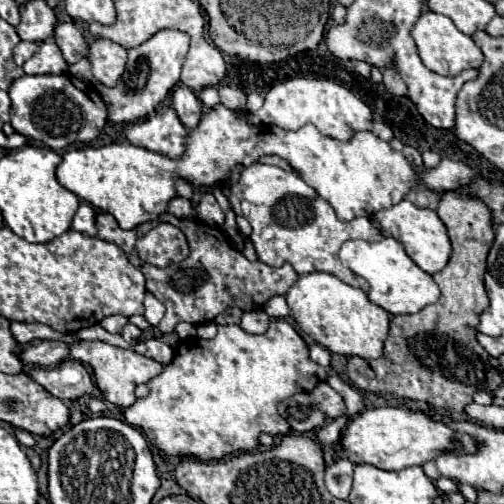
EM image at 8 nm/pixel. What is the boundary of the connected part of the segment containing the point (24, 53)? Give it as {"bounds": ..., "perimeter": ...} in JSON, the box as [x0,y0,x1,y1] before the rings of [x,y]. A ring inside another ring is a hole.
{"bounds":[14,42,38,66],"perimeter":[[[20,42],[20,44],[14,48],[14,62],[16,62],[18,66],[22,66],[36,50],[38,50],[38,44],[34,44],[34,42]]]}

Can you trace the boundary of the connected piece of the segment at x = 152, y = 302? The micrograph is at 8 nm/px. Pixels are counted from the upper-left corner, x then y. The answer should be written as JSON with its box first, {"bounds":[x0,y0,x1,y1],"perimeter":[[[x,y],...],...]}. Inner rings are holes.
{"bounds":[144,294,164,326],"perimeter":[[[148,294],[146,300],[144,300],[144,308],[146,308],[144,318],[146,318],[152,326],[158,326],[158,322],[160,322],[162,316],[164,316],[164,304],[158,302],[152,294]]]}

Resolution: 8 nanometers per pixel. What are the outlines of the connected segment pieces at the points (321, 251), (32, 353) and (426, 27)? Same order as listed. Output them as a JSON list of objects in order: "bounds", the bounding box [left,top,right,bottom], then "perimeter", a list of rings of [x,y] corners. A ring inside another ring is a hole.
[{"bounds":[230,164,382,290],"perimeter":[[[252,164],[244,168],[238,184],[234,184],[230,194],[230,204],[236,214],[248,218],[252,226],[252,242],[258,258],[268,266],[282,266],[290,262],[298,274],[308,272],[328,272],[338,276],[342,282],[368,290],[368,282],[356,276],[352,270],[344,268],[338,250],[340,246],[354,236],[370,236],[370,240],[382,240],[382,232],[366,216],[354,218],[352,222],[342,222],[336,218],[334,208],[318,196],[318,192],[308,186],[300,176],[286,172],[278,166]]]},{"bounds":[22,340,69,366],"perimeter":[[[44,340],[38,346],[30,346],[22,352],[22,362],[38,364],[38,366],[52,366],[60,364],[69,356],[69,346],[62,341]]]},{"bounds":[412,12,484,76],"perimeter":[[[424,12],[418,18],[418,22],[412,28],[412,38],[416,42],[416,48],[418,48],[422,62],[430,70],[434,70],[442,76],[456,76],[466,68],[478,68],[484,60],[482,50],[474,44],[474,40],[468,34],[460,32],[448,16],[442,16],[442,14],[436,14],[436,12]]]}]

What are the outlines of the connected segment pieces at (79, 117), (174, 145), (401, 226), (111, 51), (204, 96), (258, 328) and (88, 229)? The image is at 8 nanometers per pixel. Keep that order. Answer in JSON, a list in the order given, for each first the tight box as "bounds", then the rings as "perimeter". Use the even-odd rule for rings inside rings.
[{"bounds":[10,74,108,152],"perimeter":[[[70,74],[22,76],[10,86],[10,124],[22,136],[44,142],[54,152],[64,152],[74,142],[90,142],[98,136],[108,120],[106,104],[96,90],[84,86]]]},{"bounds":[124,106,188,160],"perimeter":[[[158,106],[146,118],[124,124],[124,136],[134,146],[164,154],[174,160],[186,150],[188,128],[182,126],[172,106]]]},{"bounds":[374,200,452,274],"perimeter":[[[402,200],[386,210],[380,210],[374,216],[376,224],[380,224],[380,228],[388,234],[392,234],[396,240],[400,240],[404,244],[406,254],[428,274],[436,274],[440,272],[446,262],[450,260],[452,254],[452,246],[450,246],[450,238],[446,232],[444,222],[438,218],[438,214],[430,208],[420,208],[416,204],[412,204],[410,200]]]},{"bounds":[90,40,128,86],"perimeter":[[[96,40],[90,46],[92,74],[104,86],[118,84],[118,78],[124,74],[126,68],[126,58],[128,58],[128,50],[124,46],[118,46],[112,40]]]},{"bounds":[198,86,220,108],"perimeter":[[[208,86],[208,88],[202,88],[198,92],[198,98],[202,100],[202,104],[206,108],[214,108],[216,104],[220,104],[220,96],[218,96],[218,90],[214,86]]]},{"bounds":[240,310,270,334],"perimeter":[[[252,310],[252,312],[244,312],[242,316],[242,322],[240,326],[250,332],[250,334],[262,334],[268,330],[268,324],[270,324],[270,318],[264,310]]]},{"bounds":[72,202,96,236],"perimeter":[[[82,202],[80,208],[76,210],[76,216],[72,220],[72,228],[82,232],[82,234],[88,234],[88,236],[96,236],[96,212],[90,204]]]}]

